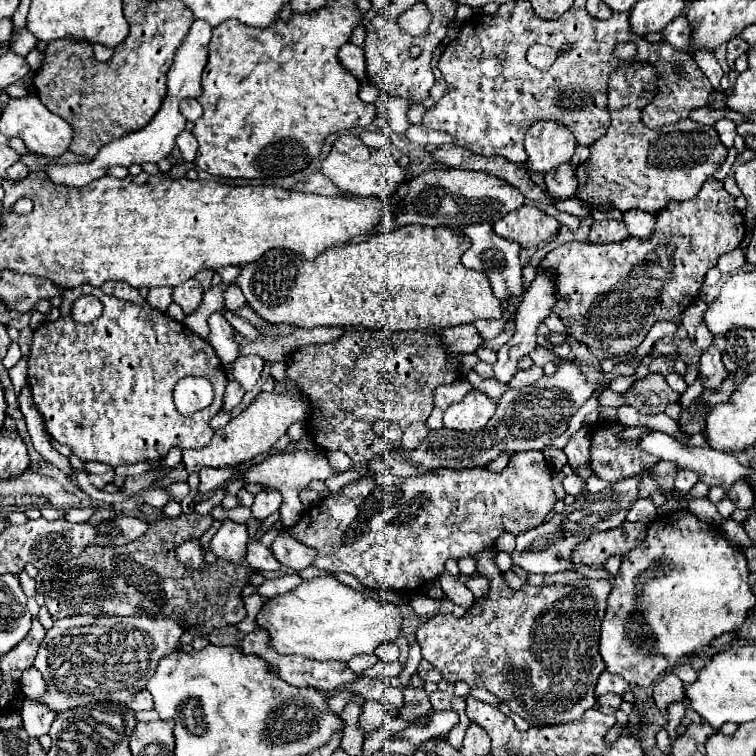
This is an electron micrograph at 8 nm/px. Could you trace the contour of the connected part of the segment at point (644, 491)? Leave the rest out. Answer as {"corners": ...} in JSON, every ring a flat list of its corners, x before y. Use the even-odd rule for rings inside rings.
{"corners":[[648,475,643,477,638,489,640,498,647,498,657,491,662,492,661,488,658,486,657,480]]}

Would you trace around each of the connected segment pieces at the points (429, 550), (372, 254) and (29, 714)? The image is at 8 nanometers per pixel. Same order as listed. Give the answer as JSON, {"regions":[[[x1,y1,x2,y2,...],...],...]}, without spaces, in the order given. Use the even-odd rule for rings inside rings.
{"regions":[[[531,450,511,456,501,474,493,474,487,468,439,468,407,480,391,474,367,476,343,486,337,494,329,494,311,510,303,510,299,522,287,528,287,532,295,536,295,540,319,552,315,562,317,568,353,574,365,588,415,594,445,572,447,558,459,560,463,556,481,554,483,550,493,548,495,540,503,532,519,536,521,532,543,524,555,502,557,498,551,486,551,468,541,452]],[[409,224,403,228,397,228,389,234,379,234,379,236,371,236,365,242,359,244,345,244,345,246,335,246,335,248,327,248,327,252,319,254,315,260,305,260,303,256,291,252,291,250,269,250,267,254,263,254,259,260,247,264,241,268,241,274,231,282,235,286,241,288,241,292,247,298,247,304,267,322,283,322,283,324,291,324,297,328,315,328,315,326,365,326,365,328,389,328,391,332,401,332,401,330,443,330,449,326,459,326,459,324,471,324,479,318,501,318,503,310,501,310,501,302,495,298,493,288,487,280,487,276,483,276,483,272,475,272,469,268,463,268,461,264,461,254,469,248,469,240,459,234,453,232,451,228,445,226,423,226,423,224]],[[25,700,21,706,21,718,23,718,23,728,27,730,27,734,33,738,41,738,43,734,49,732,51,724,55,720,55,712,51,712,43,704]]]}

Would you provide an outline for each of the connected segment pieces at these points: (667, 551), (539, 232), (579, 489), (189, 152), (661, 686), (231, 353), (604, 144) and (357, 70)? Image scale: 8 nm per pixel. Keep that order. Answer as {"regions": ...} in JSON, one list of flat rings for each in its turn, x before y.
{"regions":[[[675,510,657,516,647,526,645,540,623,556,621,570,613,580,613,590,607,600,599,638,599,654,605,662,605,670,621,676,629,684,651,686,683,656,693,654,697,648,709,646,713,638,739,630,745,624,747,612,755,606,755,596,747,580,749,570,745,556,711,524,697,520,687,510]],[[521,206,497,220,493,230,497,236,513,240,521,248,535,248,557,234,559,222,553,216,541,212,537,206]],[[571,474,571,476,567,476,567,478,563,480,563,488,565,488,565,492,571,494,571,496,583,494,583,482,581,482,579,476,575,476,575,474]],[[183,130,183,132,177,136,177,148,181,150,181,154,183,154,183,158,185,158,187,162,193,162,193,160,195,160,197,140,195,140,195,136,193,136,191,132]],[[665,674,653,688,653,698,657,708,667,716,667,706,671,702,683,702,685,684,675,674]],[[213,312,213,316,209,316,209,328,211,328,211,334,209,334,209,344,215,348,219,360,223,364,229,364,231,360,237,358,237,342,233,340,233,326,223,318,221,312]],[[633,62,631,66,613,70,609,78,609,112,611,126,603,138,599,138,589,148,589,158,577,166,575,176,579,180,577,198,589,206,605,206,613,204,621,212,627,210,643,210,649,214,657,214,667,206,667,202,691,200,701,190,703,182,711,178,711,174,725,162,727,148,721,144,713,126,705,126,693,120,679,120,675,124,667,124,663,128,647,128,643,124,642,109,653,100,657,93,657,70,647,62]],[[351,42,343,44,339,48,339,62,343,64,343,68,349,68,349,72,357,78,357,80,365,80,365,56,363,56,363,48,355,46]]]}

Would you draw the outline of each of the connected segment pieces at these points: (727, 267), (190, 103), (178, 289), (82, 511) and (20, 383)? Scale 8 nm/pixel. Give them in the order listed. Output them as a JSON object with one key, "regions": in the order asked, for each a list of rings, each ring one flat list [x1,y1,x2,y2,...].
{"regions":[[[735,248,733,252,727,252,719,258,719,264,717,268,723,272,723,274,731,274,735,270,741,270,743,266,747,264,747,258,745,258,745,252,741,248]],[[185,98,179,102,179,108,181,108,181,114,189,120,189,122,195,122,197,118,201,118,203,114,203,108,201,104,195,100,195,98]],[[191,278,191,280,175,286,173,288,173,302,179,304,185,314,193,314,203,302,203,286,199,284,199,280]],[[71,508,65,510,65,520,69,522,85,522,95,514,95,508]],[[22,357,18,361,18,363,8,371,17,397,19,396,22,388,28,384,27,370,28,370,27,359,25,357]]]}

